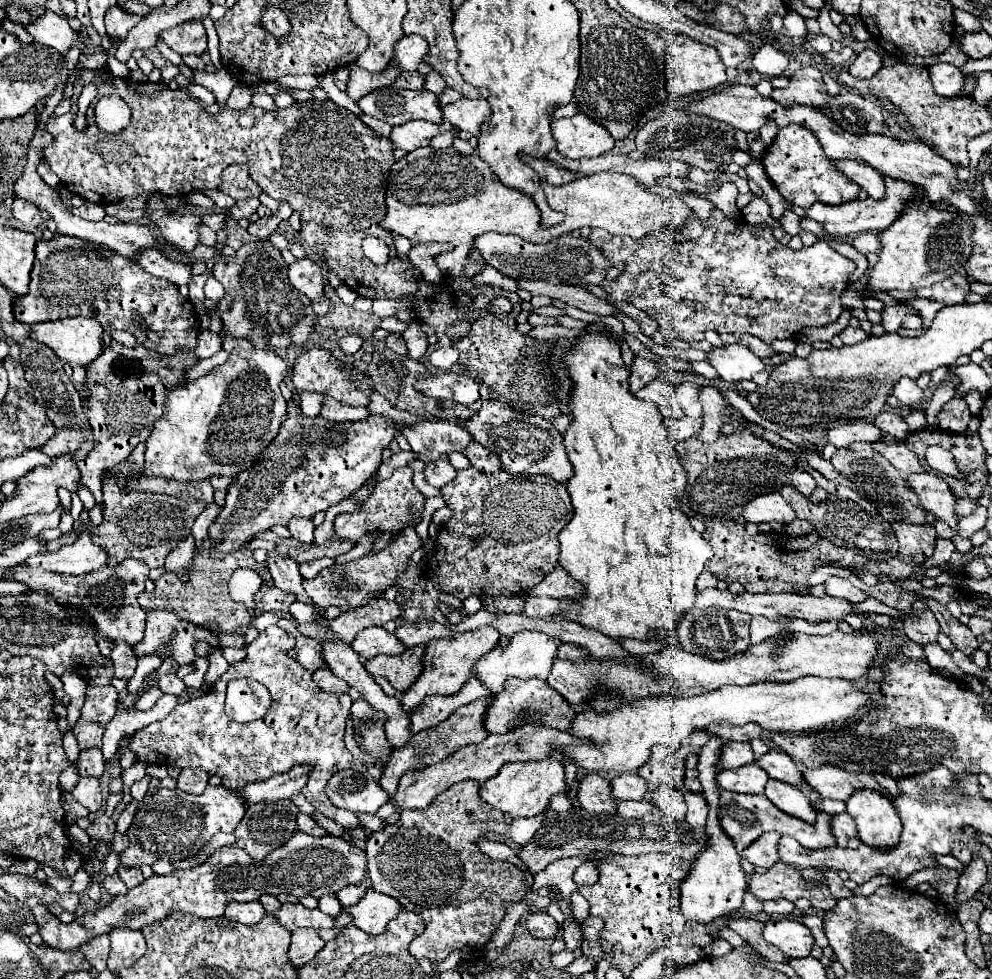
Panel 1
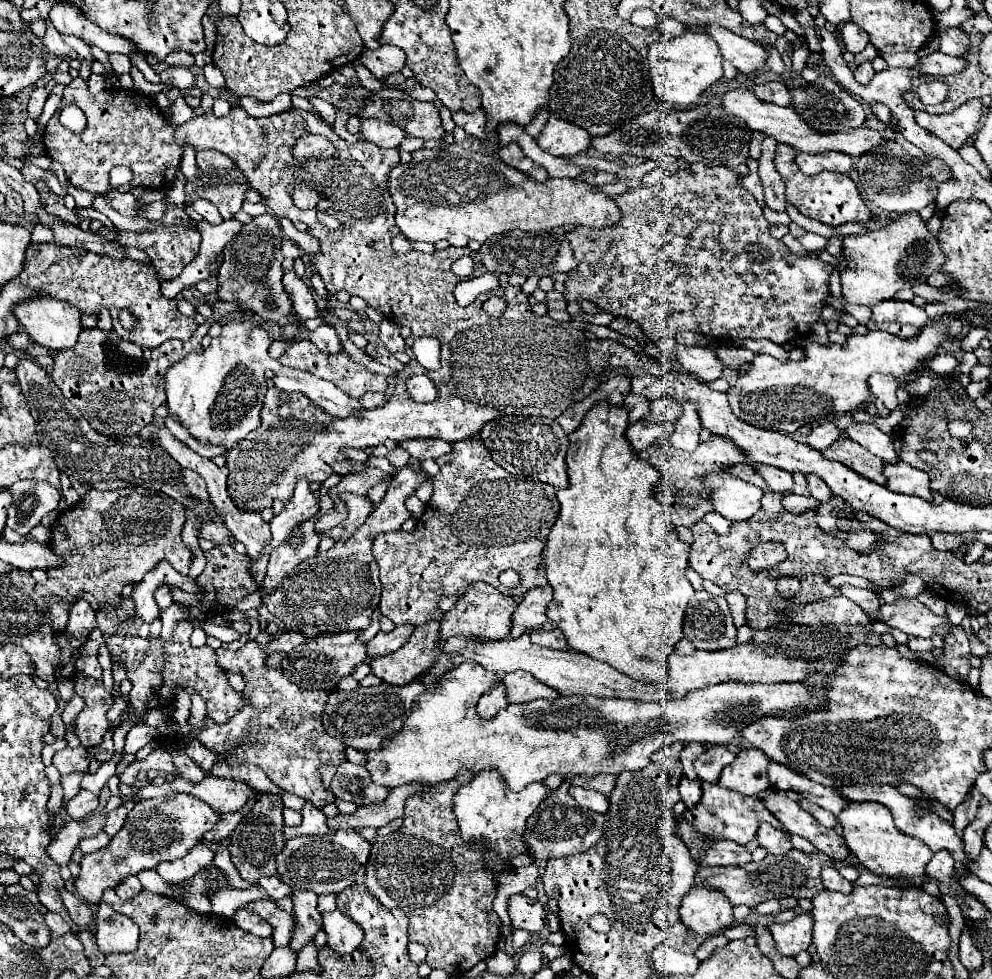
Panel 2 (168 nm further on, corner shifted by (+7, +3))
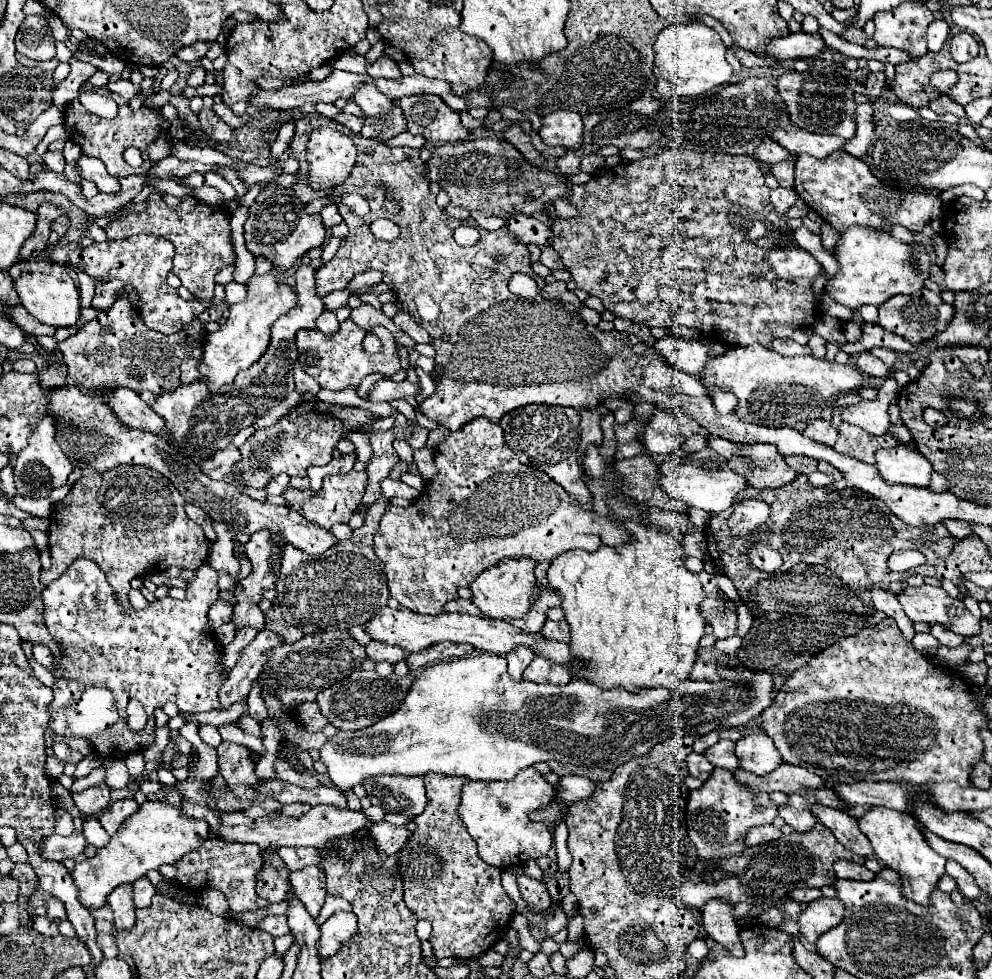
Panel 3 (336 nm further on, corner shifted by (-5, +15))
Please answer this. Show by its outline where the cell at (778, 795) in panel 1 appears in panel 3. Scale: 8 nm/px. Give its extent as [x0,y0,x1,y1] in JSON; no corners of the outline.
[812,804,874,858]

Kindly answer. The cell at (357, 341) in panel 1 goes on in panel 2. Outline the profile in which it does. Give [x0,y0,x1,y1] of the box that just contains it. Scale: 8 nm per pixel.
[310,324,342,354]

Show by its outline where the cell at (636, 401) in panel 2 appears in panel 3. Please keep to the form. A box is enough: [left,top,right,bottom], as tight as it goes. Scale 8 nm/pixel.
[602,400,634,424]

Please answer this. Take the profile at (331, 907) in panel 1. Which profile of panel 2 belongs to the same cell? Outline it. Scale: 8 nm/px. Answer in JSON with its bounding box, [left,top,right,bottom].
[290,890,322,952]

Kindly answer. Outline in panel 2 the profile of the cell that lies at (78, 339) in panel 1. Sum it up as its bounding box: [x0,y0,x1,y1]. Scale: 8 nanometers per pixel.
[14,296,82,350]

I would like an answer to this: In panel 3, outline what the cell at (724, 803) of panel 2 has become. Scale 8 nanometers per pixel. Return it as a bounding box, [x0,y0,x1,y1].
[686,768,778,860]

